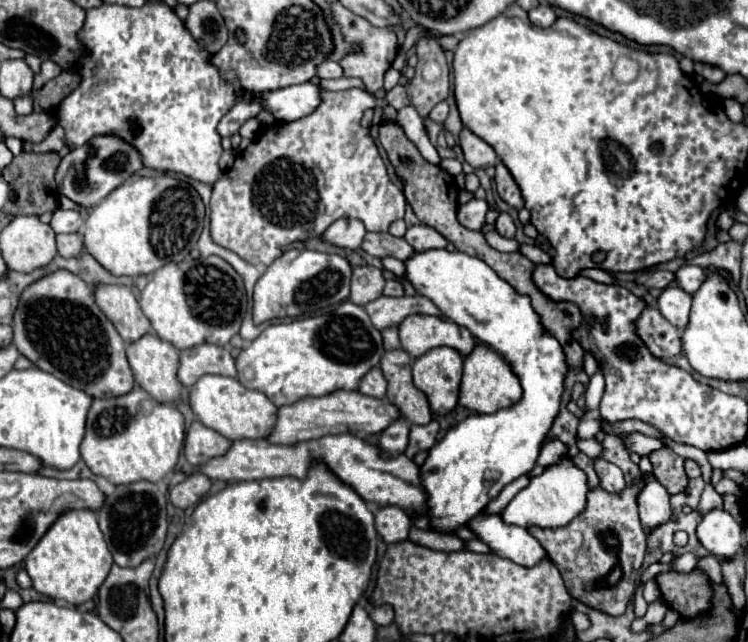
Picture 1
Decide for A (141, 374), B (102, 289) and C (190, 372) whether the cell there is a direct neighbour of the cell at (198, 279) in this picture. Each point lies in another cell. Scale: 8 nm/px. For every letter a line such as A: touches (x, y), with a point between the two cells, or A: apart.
A: touches (164, 340)
B: touches (143, 312)
C: touches (202, 343)

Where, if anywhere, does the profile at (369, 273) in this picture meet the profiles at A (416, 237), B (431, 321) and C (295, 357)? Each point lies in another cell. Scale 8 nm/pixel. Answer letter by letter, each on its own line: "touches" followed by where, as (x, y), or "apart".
A: apart
B: apart
C: touches (354, 303)

